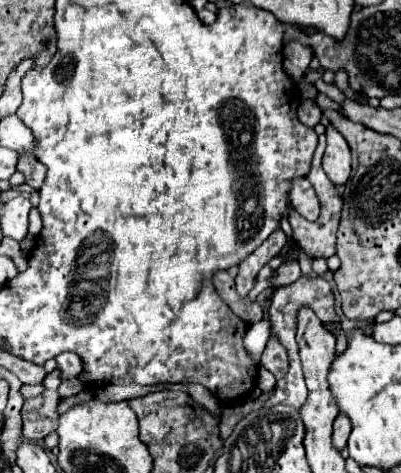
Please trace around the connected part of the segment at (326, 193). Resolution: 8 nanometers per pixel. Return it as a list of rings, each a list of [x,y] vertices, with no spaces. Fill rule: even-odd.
[[[320,136],[320,142],[316,146],[316,152],[314,152],[314,158],[312,158],[312,166],[310,166],[310,172],[308,172],[308,180],[310,184],[314,186],[316,190],[316,196],[320,200],[320,216],[318,220],[314,222],[308,222],[306,218],[302,218],[296,210],[290,210],[288,212],[288,220],[292,224],[292,236],[294,240],[304,248],[304,252],[310,256],[310,258],[328,258],[336,252],[336,230],[338,230],[338,222],[340,222],[340,210],[342,210],[342,200],[340,200],[340,194],[336,190],[336,186],[330,182],[330,178],[324,174],[320,162],[322,162],[322,154],[324,154],[324,136]]]

